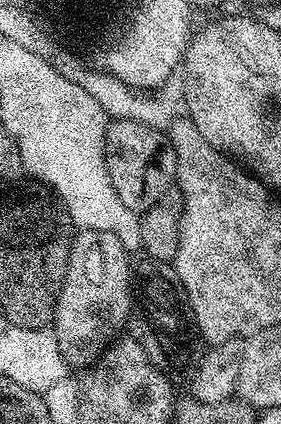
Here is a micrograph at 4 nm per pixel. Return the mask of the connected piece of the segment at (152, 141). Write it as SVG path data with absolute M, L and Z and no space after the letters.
M111 120L105 134L105 166L117 198L137 214L149 210L175 184L175 155L170 140L160 129L133 122Z

